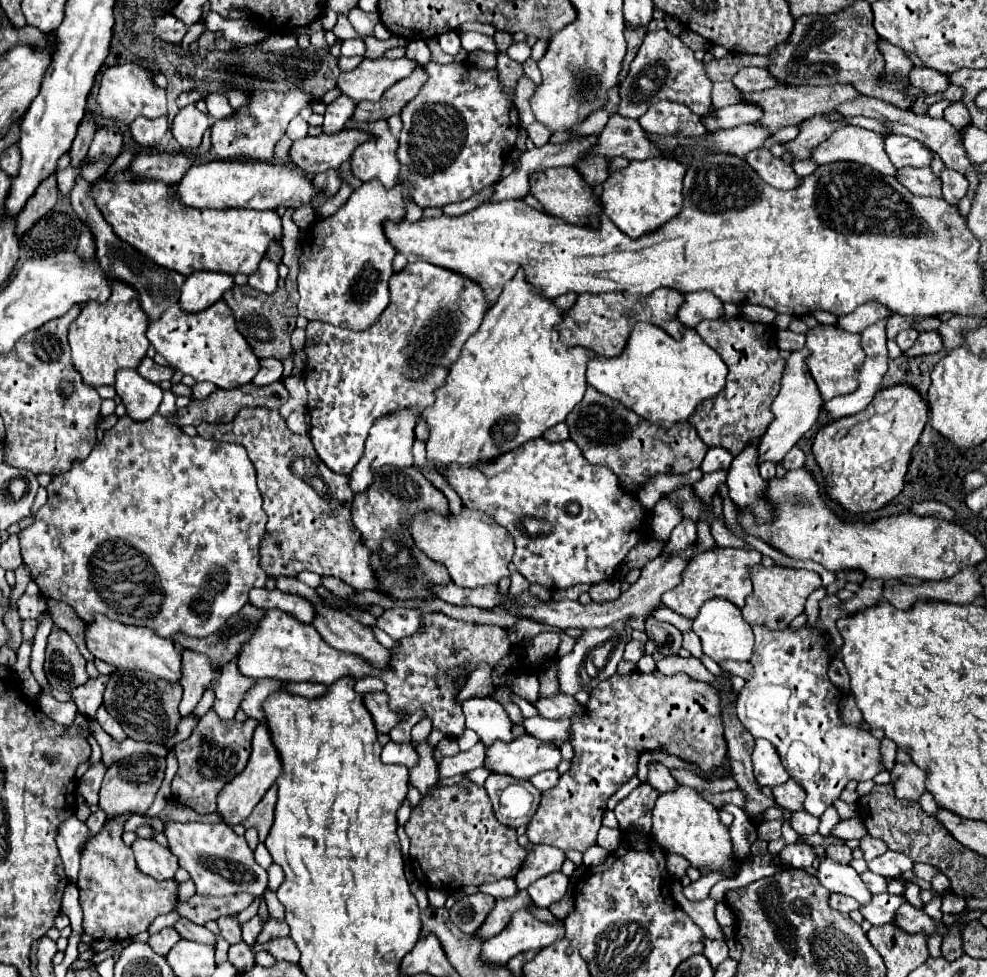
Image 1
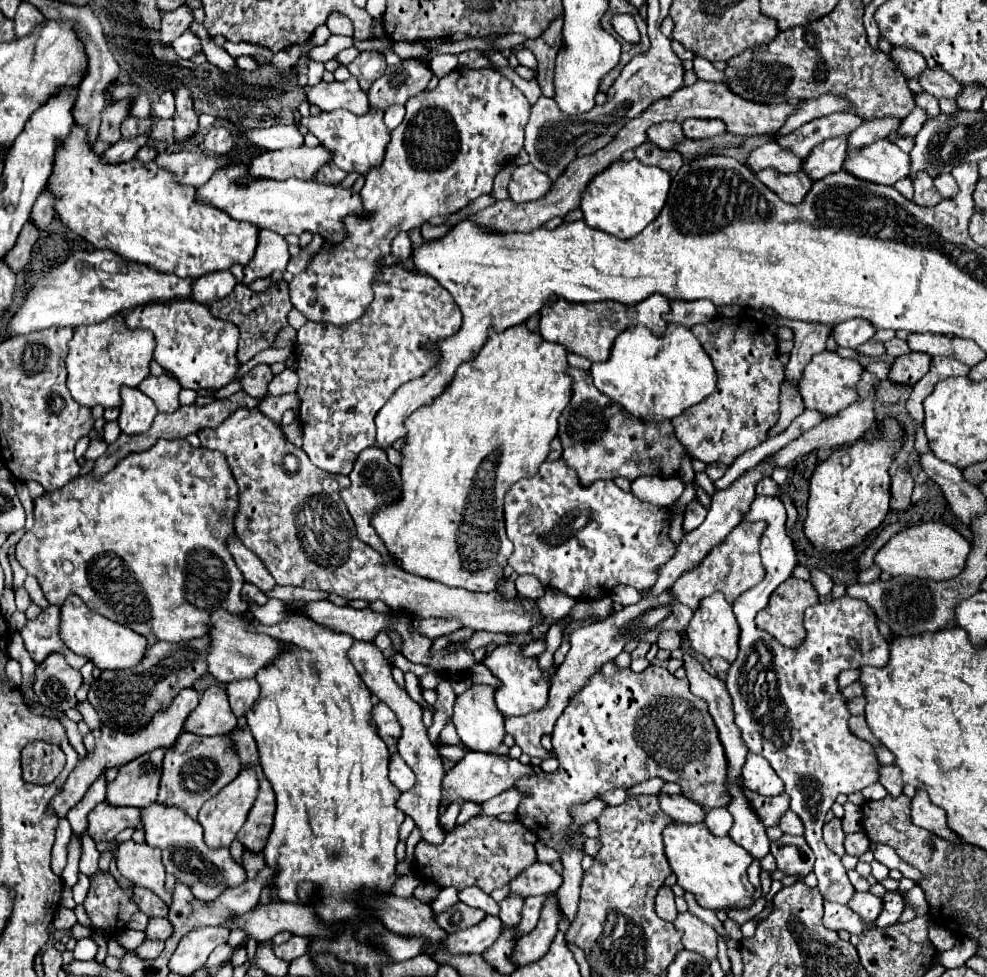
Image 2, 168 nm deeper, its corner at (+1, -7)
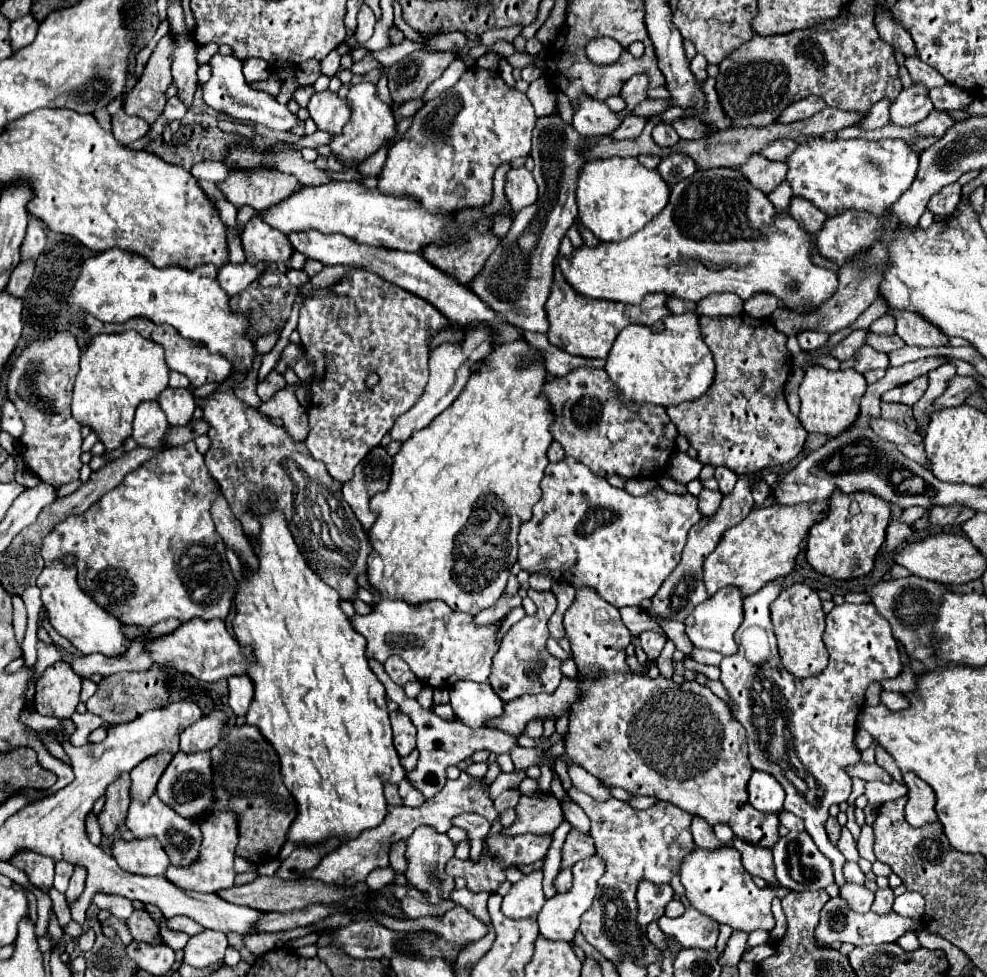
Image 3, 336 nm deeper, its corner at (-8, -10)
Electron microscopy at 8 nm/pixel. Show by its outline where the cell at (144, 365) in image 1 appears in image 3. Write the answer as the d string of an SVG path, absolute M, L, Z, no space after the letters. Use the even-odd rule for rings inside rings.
M166 387L158 395L158 405L166 413L170 425L186 425L192 419L192 415L194 415L196 401L194 401L192 389Z

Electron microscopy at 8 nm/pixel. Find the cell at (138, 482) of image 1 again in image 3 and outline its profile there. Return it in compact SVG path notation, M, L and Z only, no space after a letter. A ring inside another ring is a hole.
M194 441L186 443L186 445L178 445L178 447L168 447L166 451L162 451L160 455L152 457L150 461L142 463L136 471L132 471L130 475L124 477L124 481L114 487L112 491L108 491L100 501L96 501L88 511L80 513L80 515L70 515L68 519L64 519L62 523L58 523L52 533L48 537L44 537L44 543L42 543L42 557L44 557L44 563L52 563L52 561L62 561L66 557L74 557L76 559L76 569L78 569L78 585L80 589L84 589L86 595L90 595L102 609L106 609L108 613L116 615L122 623L126 625L136 625L136 627L142 627L142 629L148 629L160 621L166 621L166 619L178 619L180 623L188 623L190 619L194 617L200 617L200 619L226 619L228 613L230 613L230 607L232 607L232 601L236 597L236 591L238 591L238 583L234 579L234 575L230 573L230 567L228 567L228 561L226 561L226 549L224 549L224 543L220 539L220 535L216 533L216 527L212 523L212 513L210 513L210 507L212 503L216 501L220 493L220 485L212 479L206 463L204 463L204 455L196 449Z

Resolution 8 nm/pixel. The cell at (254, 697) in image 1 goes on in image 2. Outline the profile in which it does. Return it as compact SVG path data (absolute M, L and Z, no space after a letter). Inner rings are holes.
M243 678L243 680L229 682L227 696L229 696L229 704L231 704L233 714L243 716L247 712L247 708L251 708L251 704L257 700L259 684L255 678Z

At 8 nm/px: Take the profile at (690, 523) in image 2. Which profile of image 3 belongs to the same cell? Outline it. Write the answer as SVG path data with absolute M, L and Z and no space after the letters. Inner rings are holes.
M702 489L702 493L698 495L698 505L700 505L700 515L708 517L714 515L720 507L722 501L722 493L720 491L710 491L710 489Z

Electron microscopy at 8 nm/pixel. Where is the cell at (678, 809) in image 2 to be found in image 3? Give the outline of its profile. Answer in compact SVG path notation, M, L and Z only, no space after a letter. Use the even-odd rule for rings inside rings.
M692 815L692 835L694 835L694 843L698 847L704 849L716 849L722 845L732 845L732 843L718 843L718 839L712 833L712 827L708 823L704 823L702 819L696 819L696 815Z

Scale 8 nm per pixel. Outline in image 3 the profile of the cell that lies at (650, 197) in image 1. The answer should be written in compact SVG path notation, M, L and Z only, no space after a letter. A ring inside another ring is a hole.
M608 157L582 167L576 199L578 219L600 241L624 241L650 223L668 205L670 187L656 169L646 169L634 157Z

